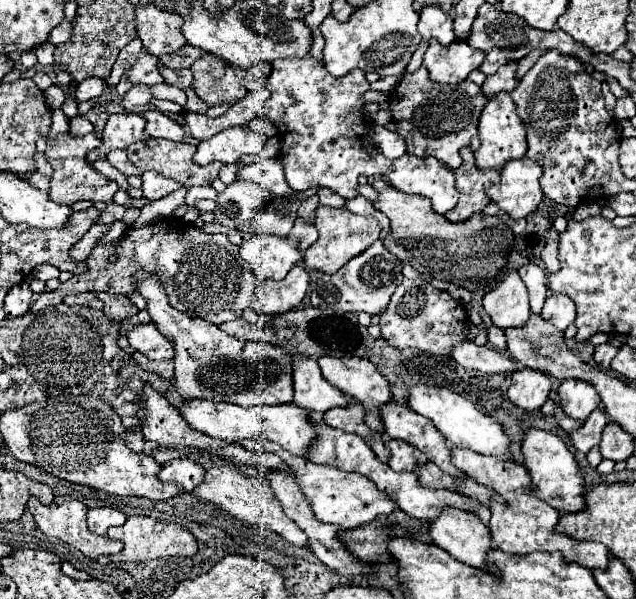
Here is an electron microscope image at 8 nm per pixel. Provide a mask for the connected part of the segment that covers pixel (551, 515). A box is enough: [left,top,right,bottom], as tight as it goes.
[452,448,610,568]

